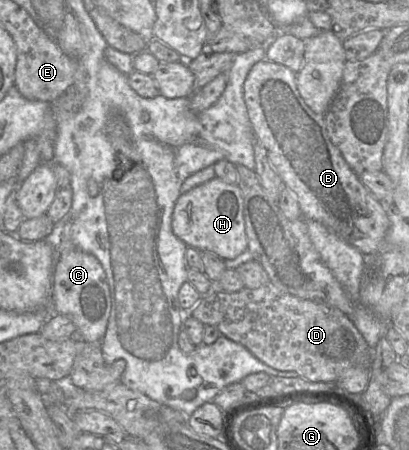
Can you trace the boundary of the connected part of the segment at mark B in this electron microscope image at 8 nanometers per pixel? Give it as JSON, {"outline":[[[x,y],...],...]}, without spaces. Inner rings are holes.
{"outline":[[[261,60],[249,71],[243,90],[256,139],[265,148],[273,169],[295,196],[302,218],[323,224],[364,256],[376,252],[388,228],[385,208],[362,185],[340,150],[331,142],[326,130],[325,115],[316,114],[304,102],[297,89],[296,73],[282,64]]]}

